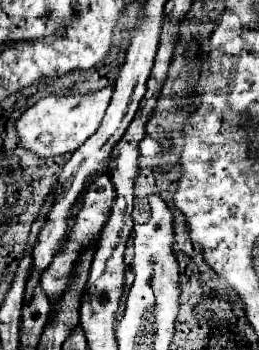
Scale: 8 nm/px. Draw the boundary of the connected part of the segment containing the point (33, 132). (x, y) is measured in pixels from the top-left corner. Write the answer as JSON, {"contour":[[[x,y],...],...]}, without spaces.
{"contour":[[[110,82],[108,86],[104,86],[96,92],[88,92],[88,94],[66,94],[66,96],[54,94],[54,96],[40,98],[16,122],[16,130],[18,130],[22,144],[30,152],[34,152],[42,158],[74,152],[100,126],[100,120],[104,118],[104,112],[110,104],[112,92],[114,92],[114,82]]]}

